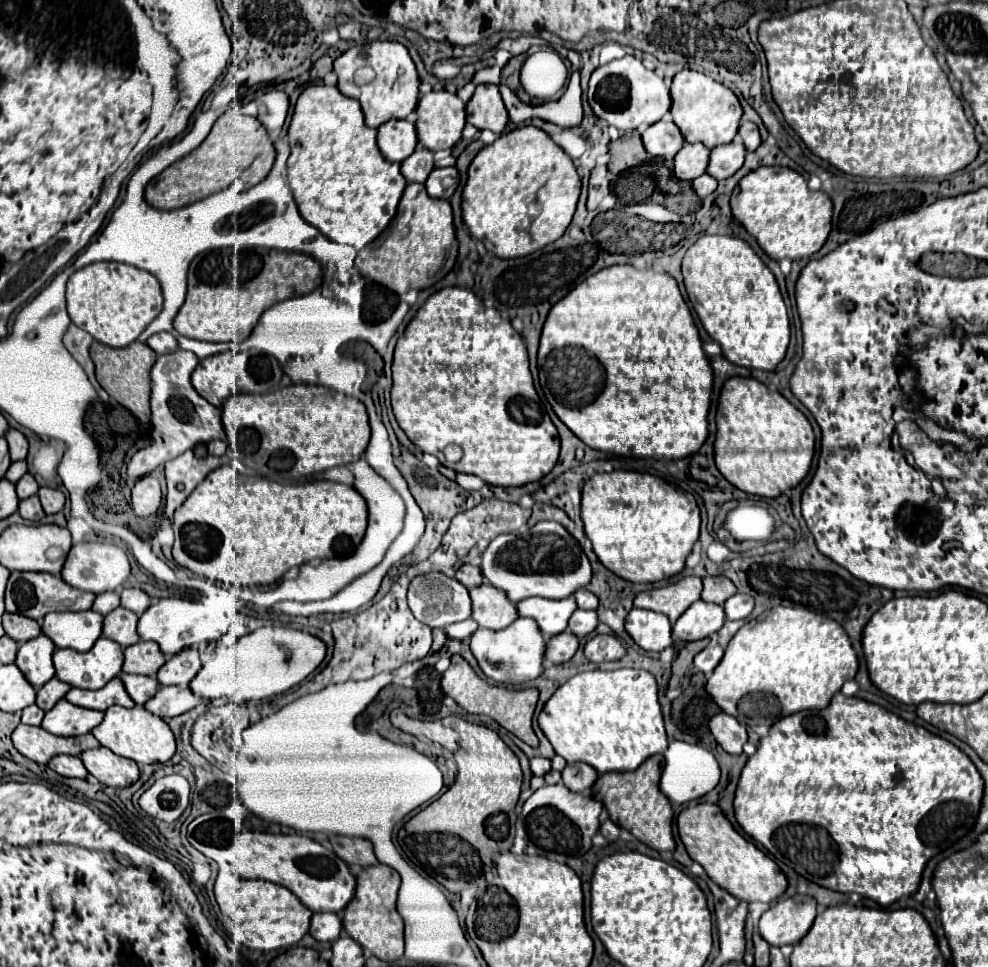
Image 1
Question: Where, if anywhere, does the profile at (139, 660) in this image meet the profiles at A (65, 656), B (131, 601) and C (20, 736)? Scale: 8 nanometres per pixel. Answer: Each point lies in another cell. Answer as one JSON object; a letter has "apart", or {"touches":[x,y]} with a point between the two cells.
{"A":{"touches":[123,660]},"B":"apart","C":"apart"}

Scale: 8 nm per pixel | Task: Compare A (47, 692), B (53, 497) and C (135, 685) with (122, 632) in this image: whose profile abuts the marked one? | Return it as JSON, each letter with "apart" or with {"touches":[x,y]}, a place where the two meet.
{"A":"apart","B":"apart","C":"apart"}

